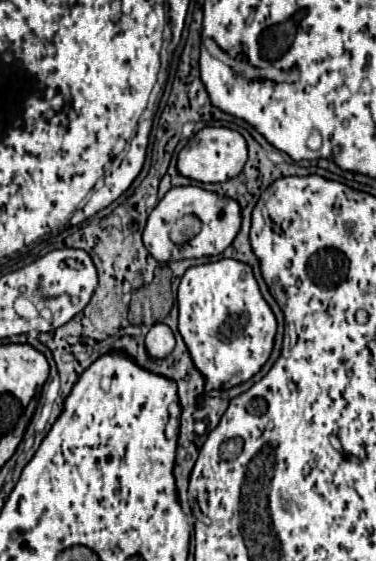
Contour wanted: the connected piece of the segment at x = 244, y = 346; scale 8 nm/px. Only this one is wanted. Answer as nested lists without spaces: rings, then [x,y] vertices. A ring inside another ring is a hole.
[[[220,259],[190,267],[178,285],[178,331],[194,367],[204,375],[206,389],[232,389],[256,375],[268,361],[276,319],[260,295],[252,267],[236,259]]]

